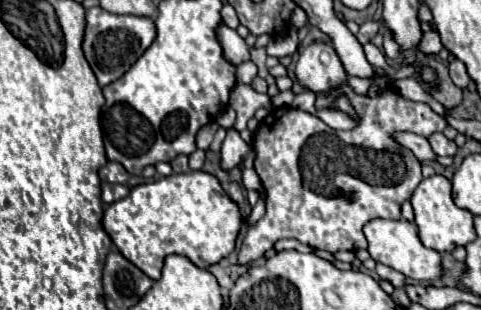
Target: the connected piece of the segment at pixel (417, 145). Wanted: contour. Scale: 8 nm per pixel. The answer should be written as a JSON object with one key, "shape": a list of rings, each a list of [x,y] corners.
{"shape":[[[395,132],[393,140],[397,140],[397,144],[401,144],[401,146],[409,148],[419,162],[435,158],[433,150],[429,148],[429,140],[419,136],[419,134],[413,134],[413,132]]]}

